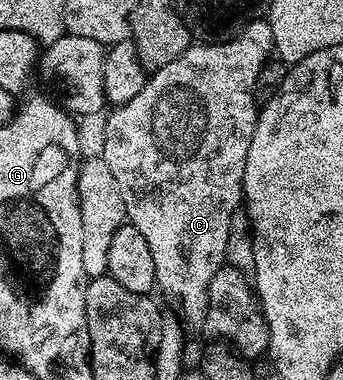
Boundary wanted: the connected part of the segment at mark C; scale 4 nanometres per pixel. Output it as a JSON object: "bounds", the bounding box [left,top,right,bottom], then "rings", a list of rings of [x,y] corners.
{"bounds":[99,20,274,327],"rings":[[[258,20],[248,22],[233,38],[225,42],[210,42],[208,44],[190,44],[171,64],[163,64],[158,70],[152,71],[146,77],[143,88],[127,104],[112,107],[108,111],[109,119],[105,122],[105,131],[101,134],[101,150],[99,157],[111,168],[111,176],[115,176],[115,184],[119,184],[119,192],[123,196],[125,216],[128,225],[139,228],[143,232],[143,240],[151,247],[151,257],[155,259],[156,289],[162,290],[169,298],[177,301],[177,310],[186,323],[200,327],[205,321],[205,313],[209,311],[209,289],[215,272],[226,265],[225,253],[229,247],[229,233],[233,230],[233,220],[243,202],[243,172],[247,164],[247,148],[251,148],[251,136],[255,132],[259,106],[253,98],[253,89],[259,77],[260,69],[269,61],[274,53],[273,37],[268,21]]]}

